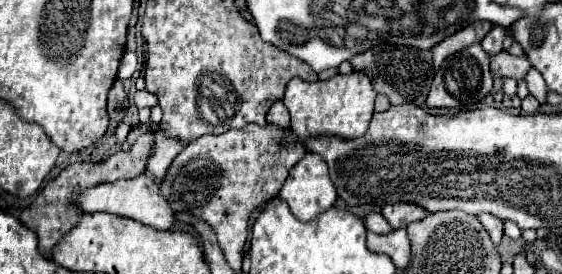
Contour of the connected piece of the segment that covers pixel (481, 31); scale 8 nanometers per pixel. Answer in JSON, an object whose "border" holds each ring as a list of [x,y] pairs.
{"border":[[[475,21],[475,23],[467,25],[465,29],[457,31],[455,35],[443,39],[439,45],[435,45],[435,47],[431,49],[435,69],[439,69],[441,63],[443,63],[449,55],[453,55],[453,53],[457,53],[457,51],[461,51],[461,49],[465,49],[465,47],[469,47],[469,45],[473,45],[473,43],[479,43],[479,41],[489,33],[491,27],[493,27],[493,25],[487,23],[487,21]]]}

